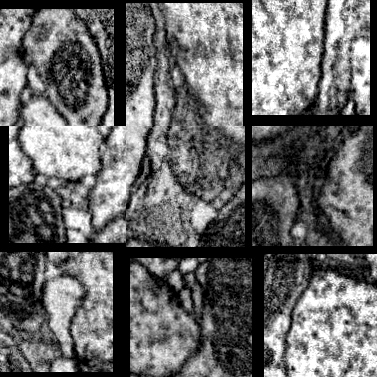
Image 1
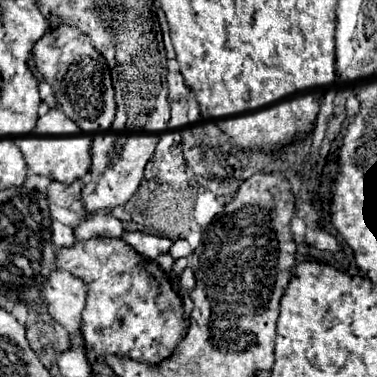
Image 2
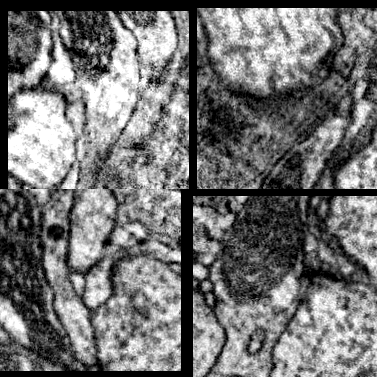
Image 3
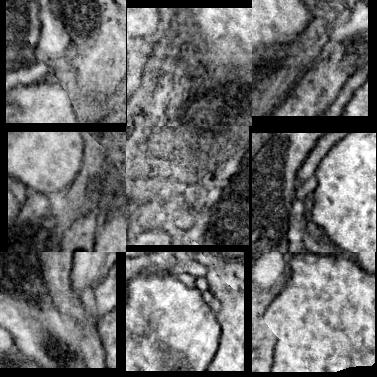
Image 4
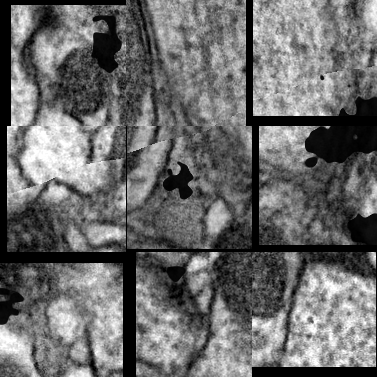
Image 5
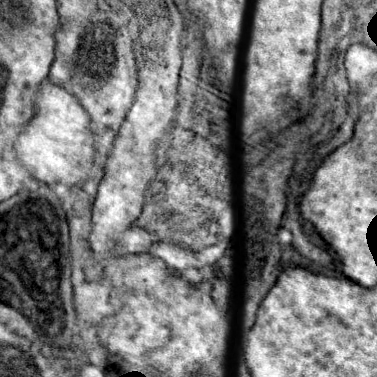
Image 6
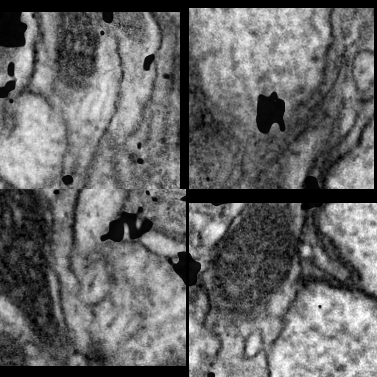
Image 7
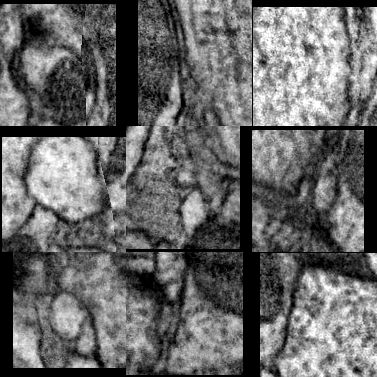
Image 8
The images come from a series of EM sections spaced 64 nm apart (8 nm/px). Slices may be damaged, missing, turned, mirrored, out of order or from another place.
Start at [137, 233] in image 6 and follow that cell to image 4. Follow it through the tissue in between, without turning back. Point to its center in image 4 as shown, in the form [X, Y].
[155, 240]

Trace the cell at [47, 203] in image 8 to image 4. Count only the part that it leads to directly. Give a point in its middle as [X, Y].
[40, 142]

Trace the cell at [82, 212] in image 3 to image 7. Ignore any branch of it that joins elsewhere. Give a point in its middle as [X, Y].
[103, 198]

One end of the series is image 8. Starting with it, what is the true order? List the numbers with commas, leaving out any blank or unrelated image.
8, 5, 2, 1, 6, 7, 3, 4

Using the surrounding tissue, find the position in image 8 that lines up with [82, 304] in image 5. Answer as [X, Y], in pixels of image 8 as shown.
[88, 298]

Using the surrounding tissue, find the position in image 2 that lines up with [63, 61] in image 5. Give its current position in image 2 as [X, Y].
[64, 71]

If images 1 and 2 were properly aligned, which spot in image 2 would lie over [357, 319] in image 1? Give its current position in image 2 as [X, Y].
[344, 309]

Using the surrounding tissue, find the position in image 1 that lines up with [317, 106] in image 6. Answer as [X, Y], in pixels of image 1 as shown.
[322, 95]

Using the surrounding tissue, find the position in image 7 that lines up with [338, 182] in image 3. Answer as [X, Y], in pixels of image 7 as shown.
[327, 181]

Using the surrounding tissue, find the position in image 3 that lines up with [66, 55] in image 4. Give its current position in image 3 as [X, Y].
[76, 80]

